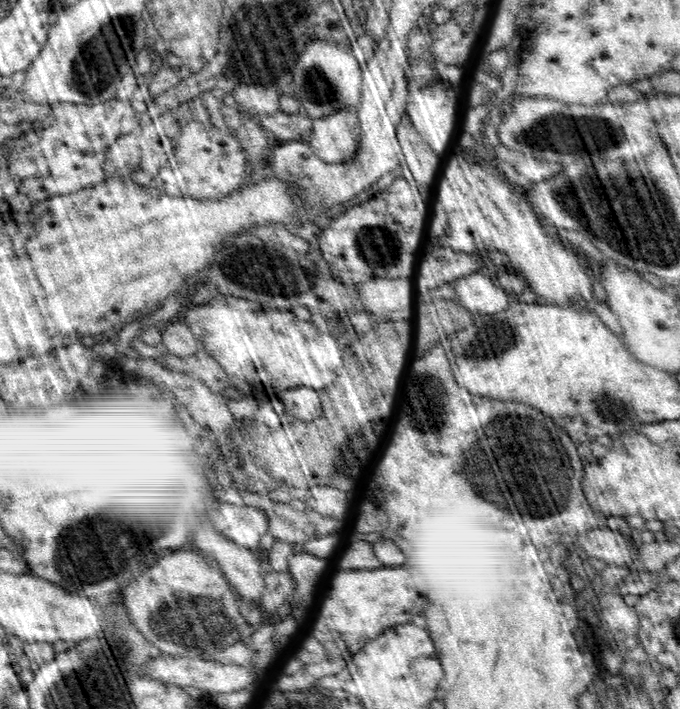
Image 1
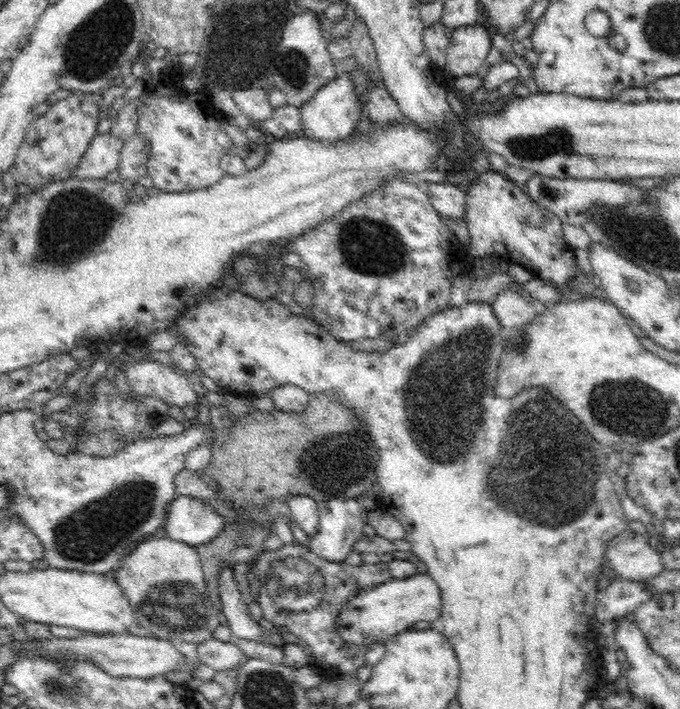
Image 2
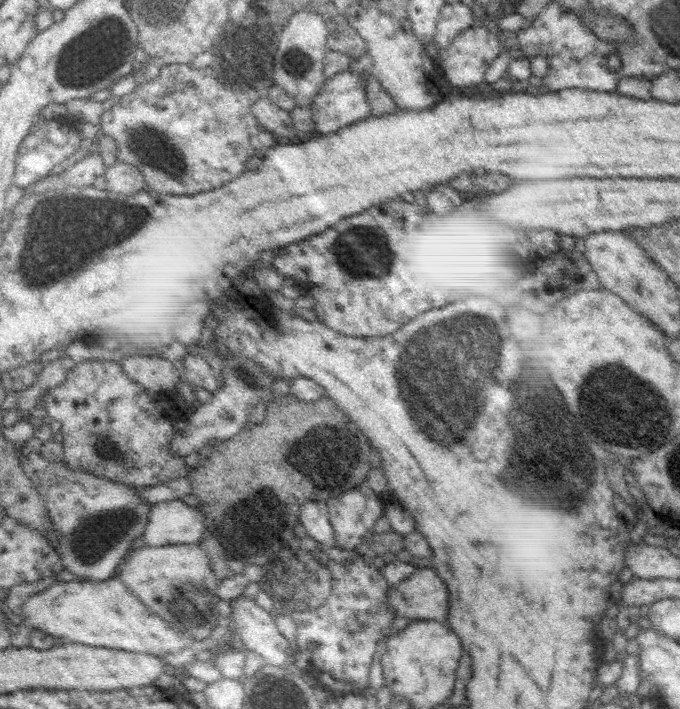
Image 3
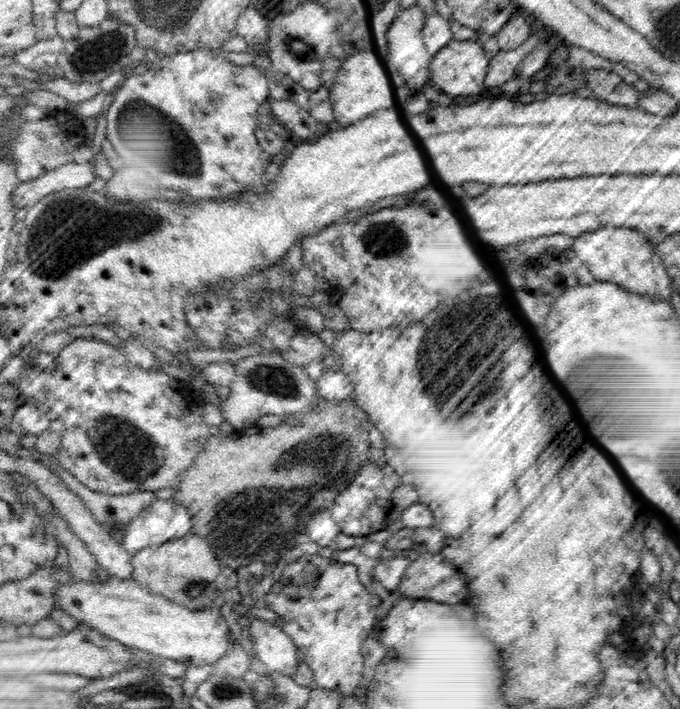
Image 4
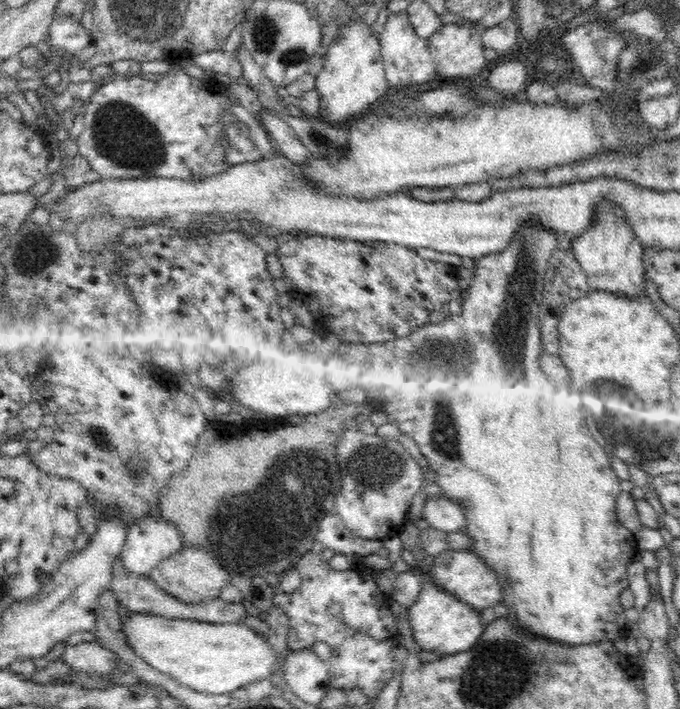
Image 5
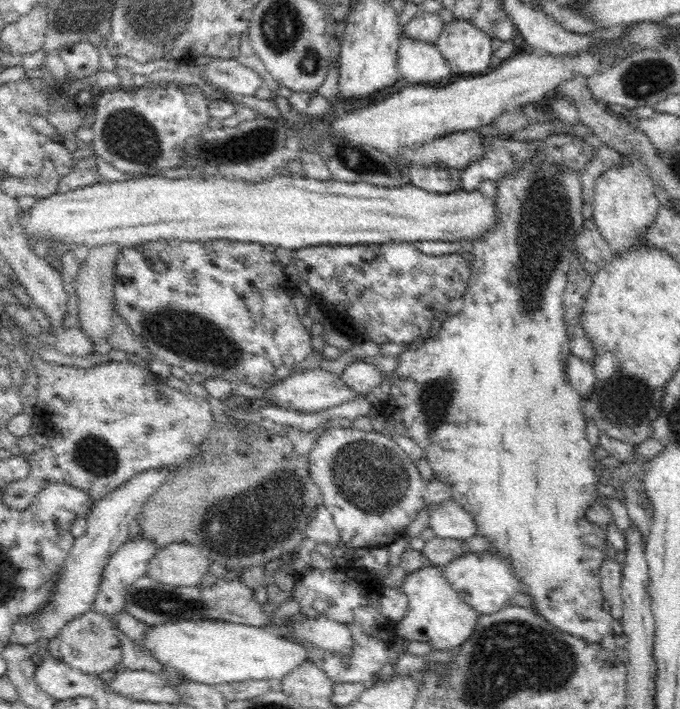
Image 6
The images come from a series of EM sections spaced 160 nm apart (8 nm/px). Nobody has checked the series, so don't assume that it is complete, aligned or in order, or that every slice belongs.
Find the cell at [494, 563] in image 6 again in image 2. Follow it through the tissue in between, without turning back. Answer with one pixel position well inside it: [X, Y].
[373, 618]

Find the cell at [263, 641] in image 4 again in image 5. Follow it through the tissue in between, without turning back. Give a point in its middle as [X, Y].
[307, 676]

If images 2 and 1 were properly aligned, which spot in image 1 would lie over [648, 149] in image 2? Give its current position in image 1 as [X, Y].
[644, 142]

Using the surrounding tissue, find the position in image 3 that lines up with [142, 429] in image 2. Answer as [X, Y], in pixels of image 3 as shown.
[145, 428]

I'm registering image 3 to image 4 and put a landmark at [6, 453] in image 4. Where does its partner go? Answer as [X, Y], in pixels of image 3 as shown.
[1, 465]

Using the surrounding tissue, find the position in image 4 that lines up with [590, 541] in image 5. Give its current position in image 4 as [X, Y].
[593, 517]

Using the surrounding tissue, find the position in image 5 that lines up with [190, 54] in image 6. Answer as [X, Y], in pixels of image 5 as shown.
[180, 50]

